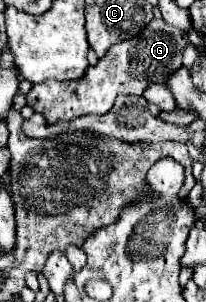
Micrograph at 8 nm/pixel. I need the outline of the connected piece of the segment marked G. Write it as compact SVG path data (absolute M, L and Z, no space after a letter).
M154 19L136 39L126 39L124 43L112 45L98 65L88 67L82 79L76 81L44 81L34 85L26 99L28 105L46 117L48 125L58 121L74 121L82 115L104 115L112 109L118 95L142 95L148 83L164 83L176 67L182 67L182 51L188 45L186 35L164 23L164 19Z

